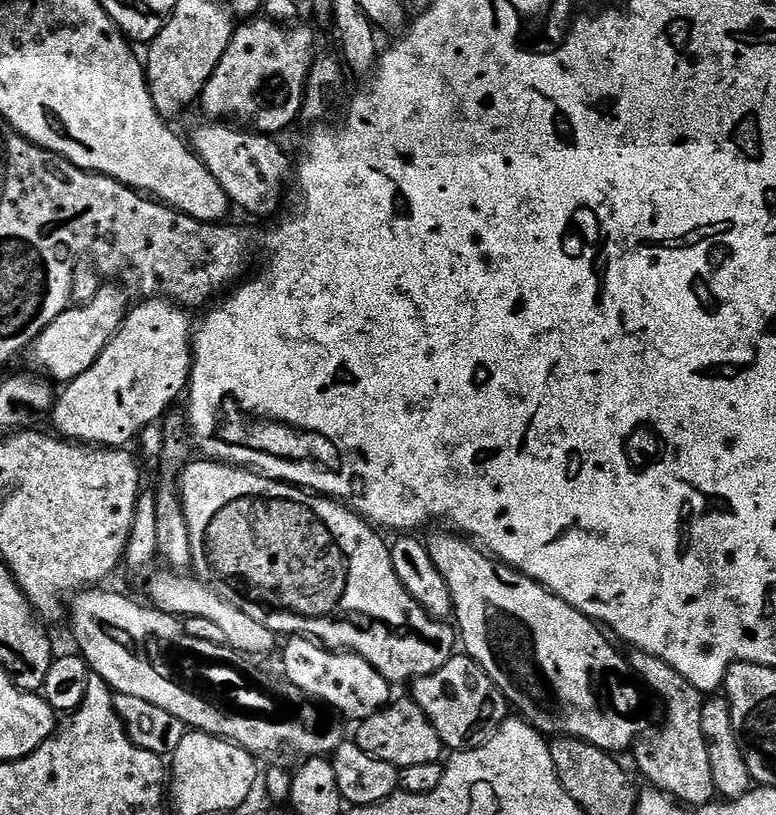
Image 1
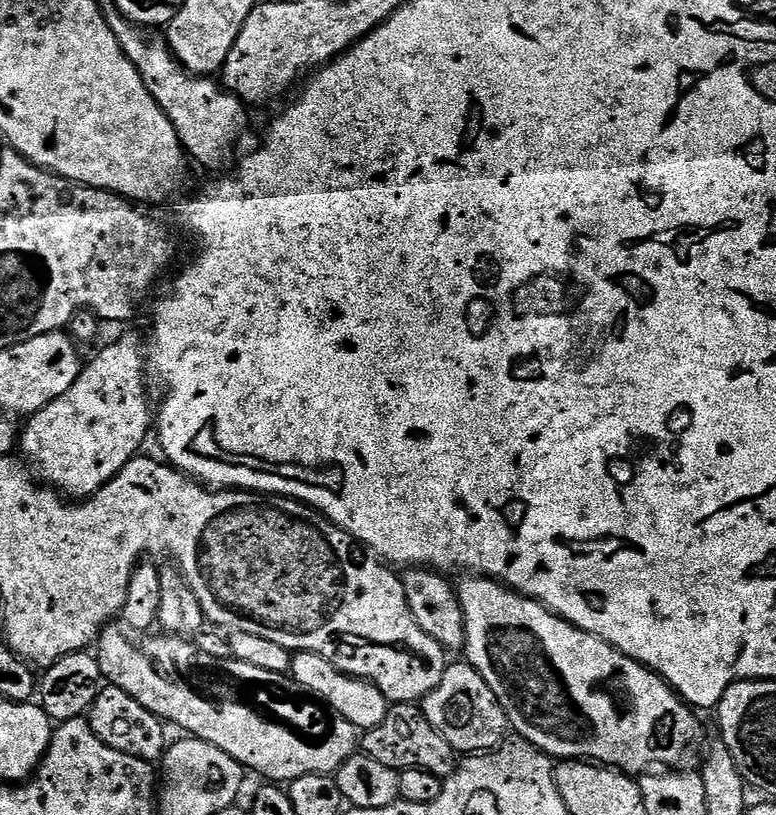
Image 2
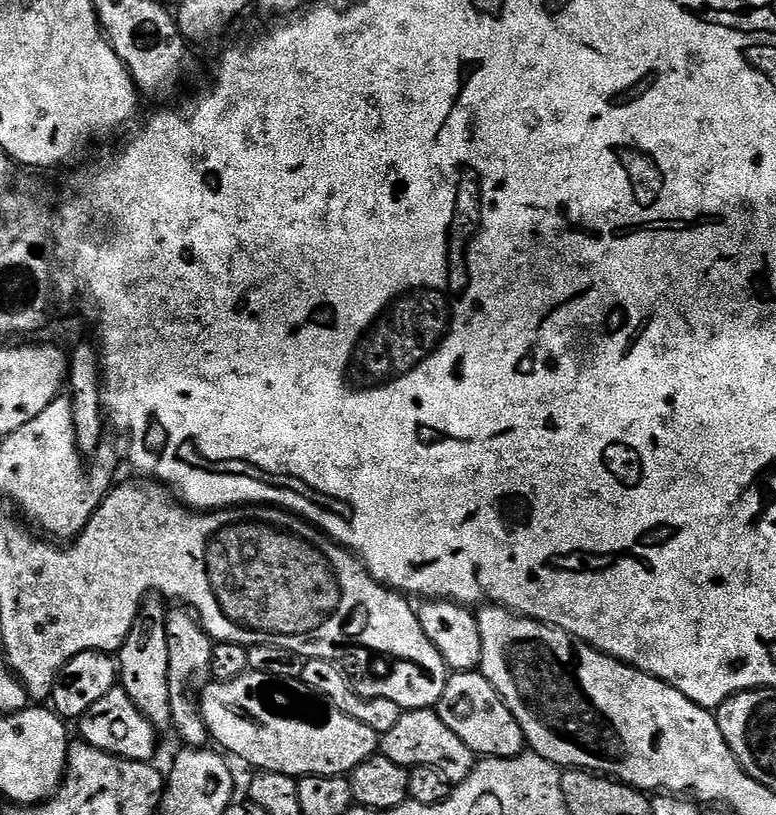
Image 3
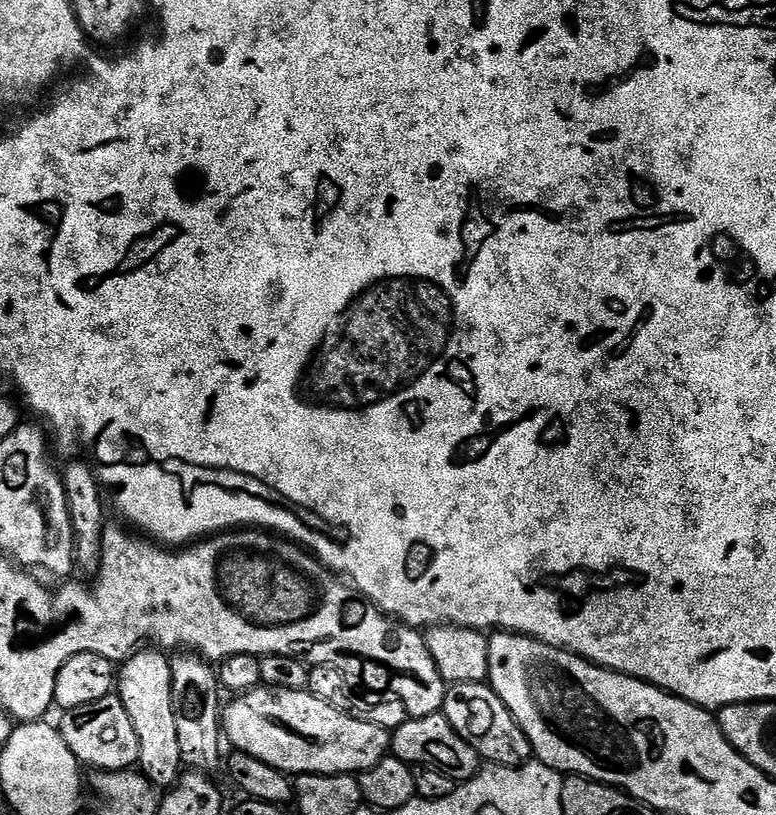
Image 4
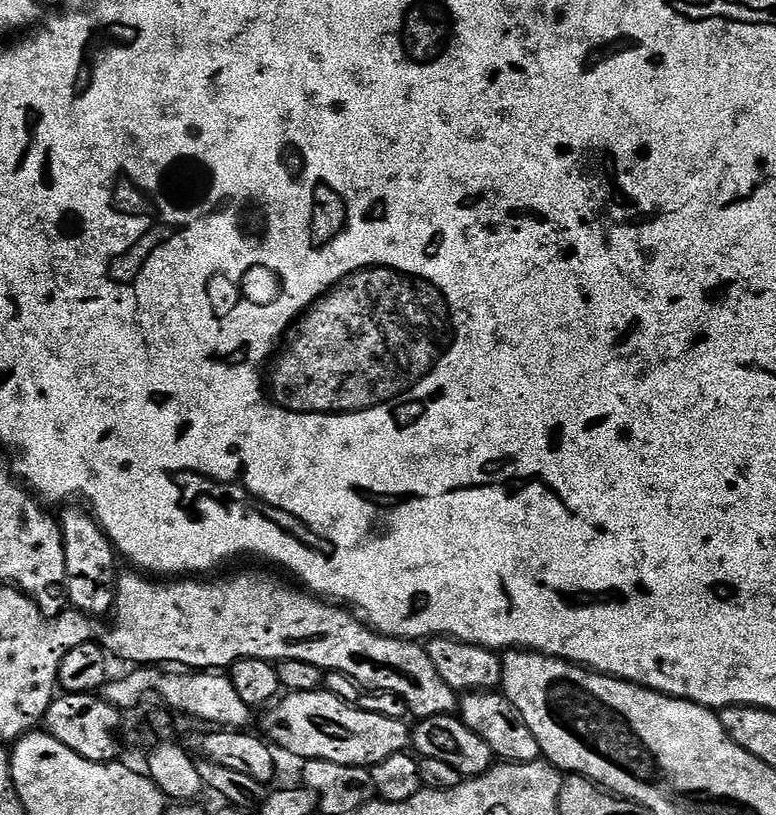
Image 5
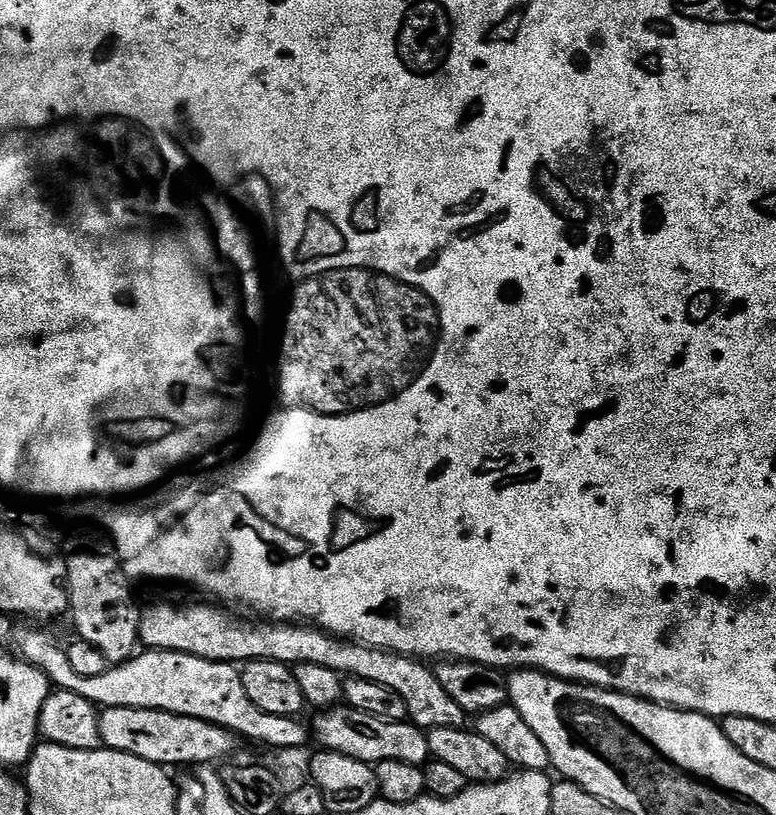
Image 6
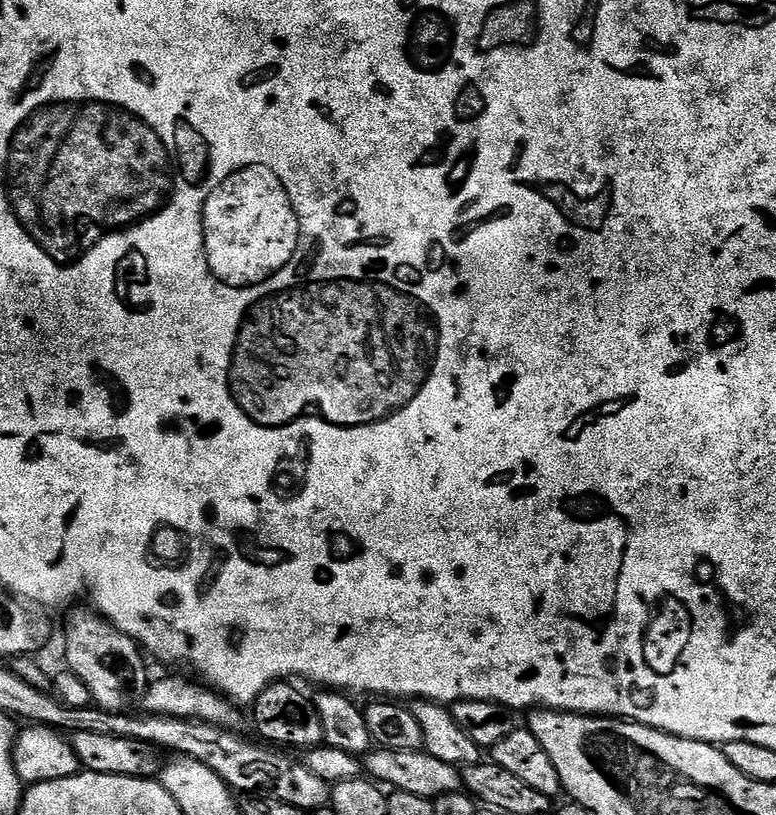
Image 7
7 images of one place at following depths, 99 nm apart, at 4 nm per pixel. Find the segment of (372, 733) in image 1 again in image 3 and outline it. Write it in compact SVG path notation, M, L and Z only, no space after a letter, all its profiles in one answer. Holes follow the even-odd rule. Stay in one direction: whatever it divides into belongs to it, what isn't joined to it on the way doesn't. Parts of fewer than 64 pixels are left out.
M409 708L401 711L398 722L390 730L386 730L379 737L379 755L390 758L390 762L398 762L403 768L414 766L434 766L434 770L442 770L446 778L452 780L453 785L462 783L478 763L475 752L442 722L435 708Z

